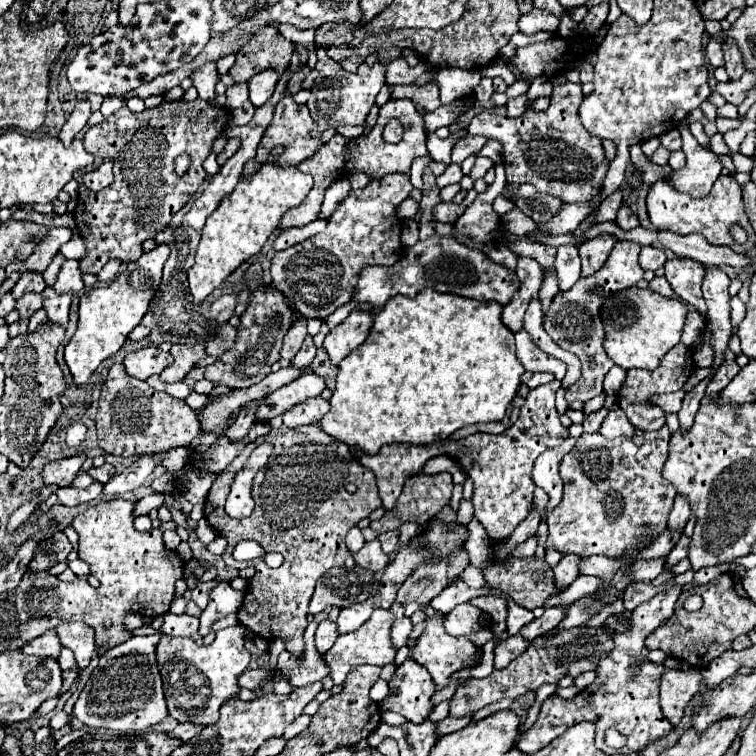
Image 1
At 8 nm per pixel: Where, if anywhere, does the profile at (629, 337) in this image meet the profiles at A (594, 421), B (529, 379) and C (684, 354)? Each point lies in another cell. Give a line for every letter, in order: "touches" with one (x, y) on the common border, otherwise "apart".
A: apart
B: apart
C: touches (659, 362)

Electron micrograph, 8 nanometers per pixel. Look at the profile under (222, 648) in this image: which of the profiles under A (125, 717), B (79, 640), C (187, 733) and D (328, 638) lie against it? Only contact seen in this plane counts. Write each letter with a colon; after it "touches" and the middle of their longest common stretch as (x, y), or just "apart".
A: touches (161, 676)
B: apart
C: touches (191, 723)
D: apart

